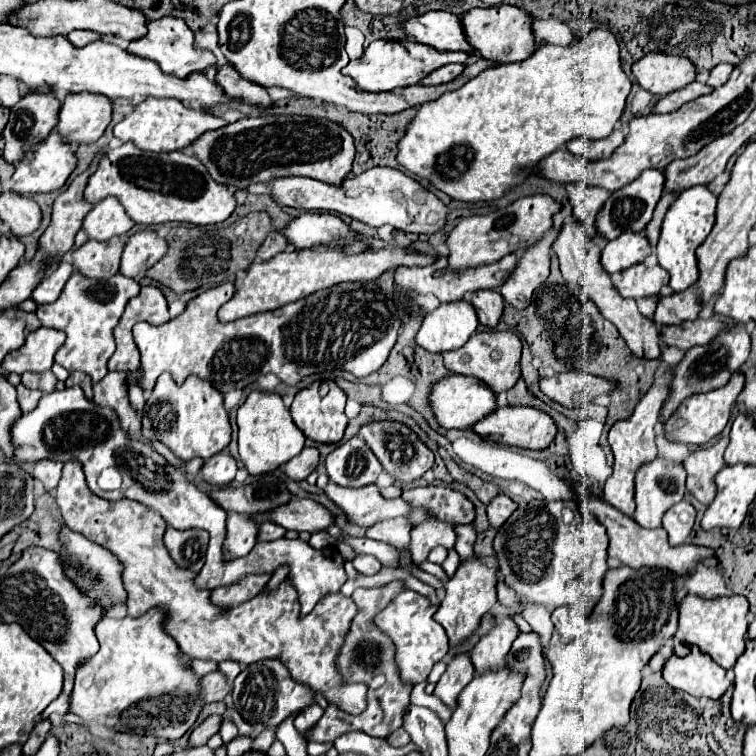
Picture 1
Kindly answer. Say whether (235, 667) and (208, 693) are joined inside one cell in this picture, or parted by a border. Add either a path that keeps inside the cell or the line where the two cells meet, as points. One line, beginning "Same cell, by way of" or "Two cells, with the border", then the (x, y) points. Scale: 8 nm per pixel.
Two cells, with the border (219, 669), (226, 676), (228, 683), (233, 684)

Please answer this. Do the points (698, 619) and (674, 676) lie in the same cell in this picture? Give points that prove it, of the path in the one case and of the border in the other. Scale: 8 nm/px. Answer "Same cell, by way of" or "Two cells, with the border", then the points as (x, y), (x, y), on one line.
Two cells, with the border (675, 653), (677, 656), (687, 656), (690, 653), (690, 649), (697, 645), (703, 652), (710, 654), (713, 660), (728, 673)

